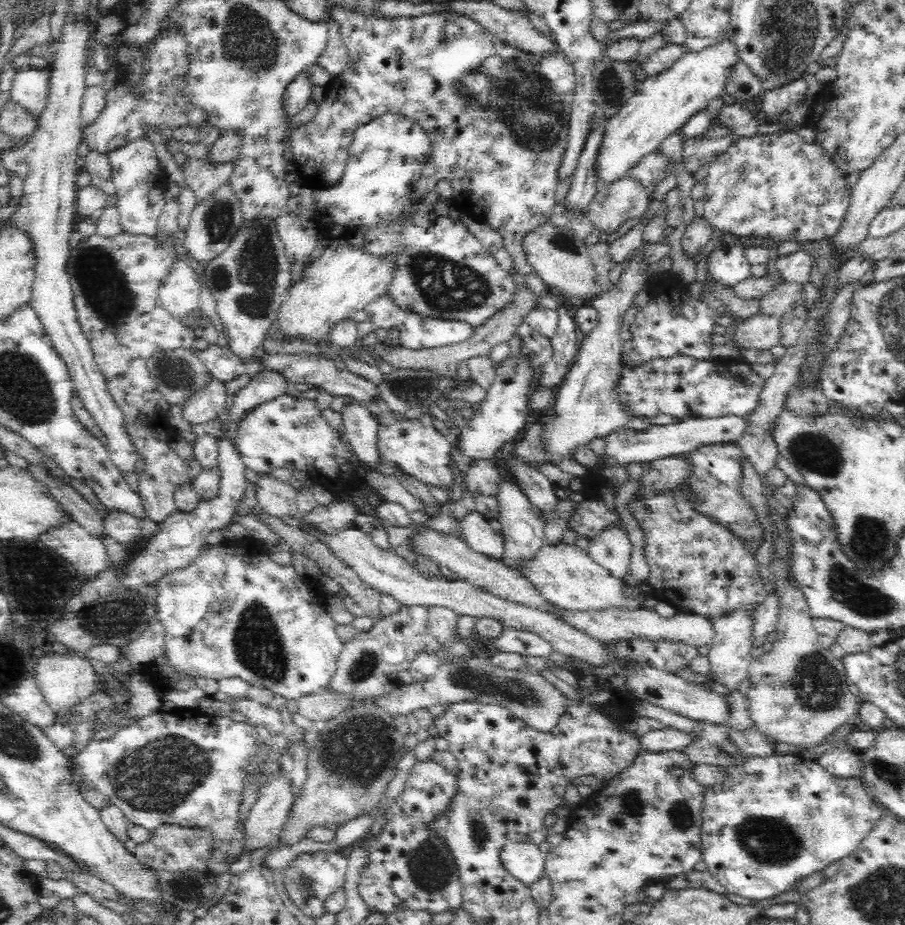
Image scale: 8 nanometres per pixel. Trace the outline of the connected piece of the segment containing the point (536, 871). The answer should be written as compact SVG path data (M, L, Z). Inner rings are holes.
M506 842L499 852L502 866L521 883L531 885L545 872L545 853L536 843Z

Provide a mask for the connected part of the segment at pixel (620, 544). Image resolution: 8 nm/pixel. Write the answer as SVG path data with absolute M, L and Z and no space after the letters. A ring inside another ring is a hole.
M621 528L606 530L590 543L587 553L594 562L611 571L616 578L629 574L632 544Z

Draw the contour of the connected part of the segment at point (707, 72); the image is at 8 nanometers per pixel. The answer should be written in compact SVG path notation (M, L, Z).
M726 36L725 40L709 44L700 51L685 51L668 69L660 74L646 77L635 87L634 96L628 99L628 102L617 112L614 117L608 119L608 128L606 128L606 137L602 141L600 154L598 155L599 180L604 183L622 179L625 172L644 155L658 151L658 146L664 142L665 138L681 130L698 114L707 110L708 104L714 98L725 97L725 88L728 77L734 69L734 66L741 62L738 46L732 41L732 38Z

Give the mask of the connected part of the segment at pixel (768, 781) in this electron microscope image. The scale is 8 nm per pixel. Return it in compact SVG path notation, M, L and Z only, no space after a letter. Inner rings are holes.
M797 755L744 756L744 758L740 758L740 762L733 763L732 766L718 766L717 768L720 769L720 782L716 782L712 786L706 786L702 796L702 824L700 830L701 860L704 861L705 870L710 872L726 888L727 893L738 894L738 896L750 898L752 901L766 900L766 898L773 898L779 894L784 894L784 892L794 887L795 882L804 880L804 878L808 878L808 876L824 870L832 862L838 862L838 860L858 850L860 842L868 836L868 833L878 822L884 810L867 793L860 776L840 778L824 770L824 767L820 766L818 761L811 761Z

